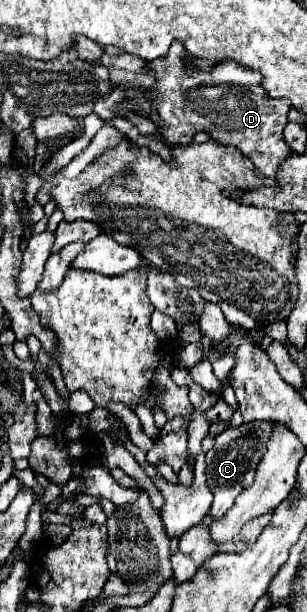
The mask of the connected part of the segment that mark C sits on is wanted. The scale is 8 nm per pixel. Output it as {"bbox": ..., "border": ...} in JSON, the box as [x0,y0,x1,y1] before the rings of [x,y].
{"bbox":[206,421,274,519],"border":[[[250,421],[242,427],[228,427],[222,433],[214,435],[214,447],[206,453],[206,483],[214,495],[212,517],[218,519],[226,513],[242,489],[246,489],[256,475],[256,467],[266,453],[270,433],[274,431],[274,421]]]}

